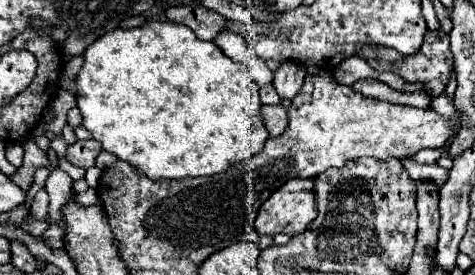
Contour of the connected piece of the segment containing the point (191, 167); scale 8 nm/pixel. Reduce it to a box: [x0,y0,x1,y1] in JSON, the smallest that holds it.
[75,21,267,179]

